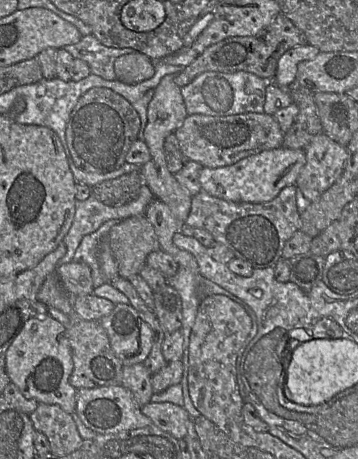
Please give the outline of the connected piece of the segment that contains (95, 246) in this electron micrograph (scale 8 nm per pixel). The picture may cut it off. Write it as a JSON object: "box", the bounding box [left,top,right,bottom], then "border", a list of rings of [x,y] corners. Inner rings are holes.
{"box":[73,219,120,288],"border":[[[112,219],[104,222],[95,232],[83,237],[74,253],[73,261],[83,262],[90,268],[94,288],[106,283],[98,263],[99,245],[107,240],[110,229],[120,221]]]}

